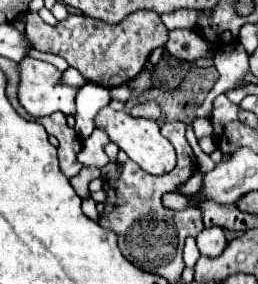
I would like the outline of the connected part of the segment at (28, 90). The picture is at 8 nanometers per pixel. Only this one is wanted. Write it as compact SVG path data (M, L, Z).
M25 56L17 66L19 66L19 92L17 92L17 96L19 96L21 106L31 116L49 116L57 110L65 112L67 116L75 114L75 88L59 84L61 72L53 64Z

